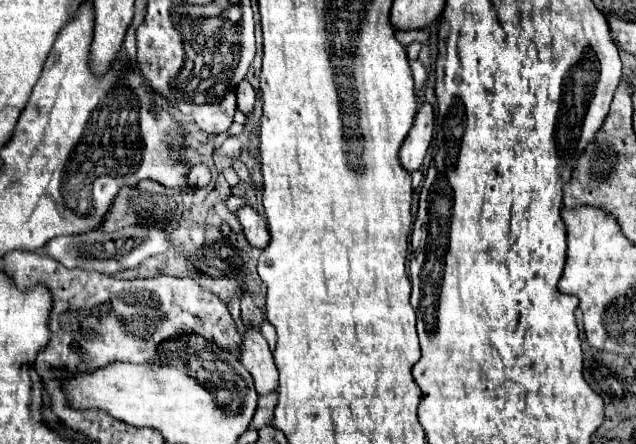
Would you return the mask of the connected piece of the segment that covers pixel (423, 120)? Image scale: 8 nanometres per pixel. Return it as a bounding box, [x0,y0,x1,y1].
[399,104,433,172]

